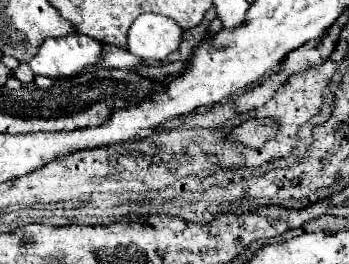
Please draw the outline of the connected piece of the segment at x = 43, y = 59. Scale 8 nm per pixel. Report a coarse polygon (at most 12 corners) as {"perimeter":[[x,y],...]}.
{"perimeter":[[84,34],[46,40],[30,68],[64,82],[98,66],[100,42]]}

